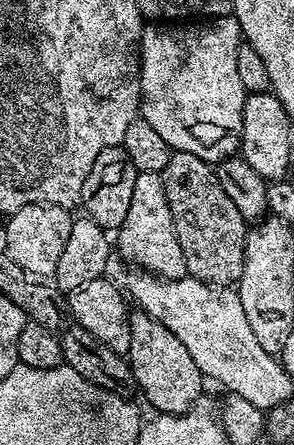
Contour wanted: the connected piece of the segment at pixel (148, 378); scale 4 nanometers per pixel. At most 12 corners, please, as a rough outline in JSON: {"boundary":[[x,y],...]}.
{"boundary":[[133,310],[139,394],[161,415],[188,414],[206,377],[186,345]]}

